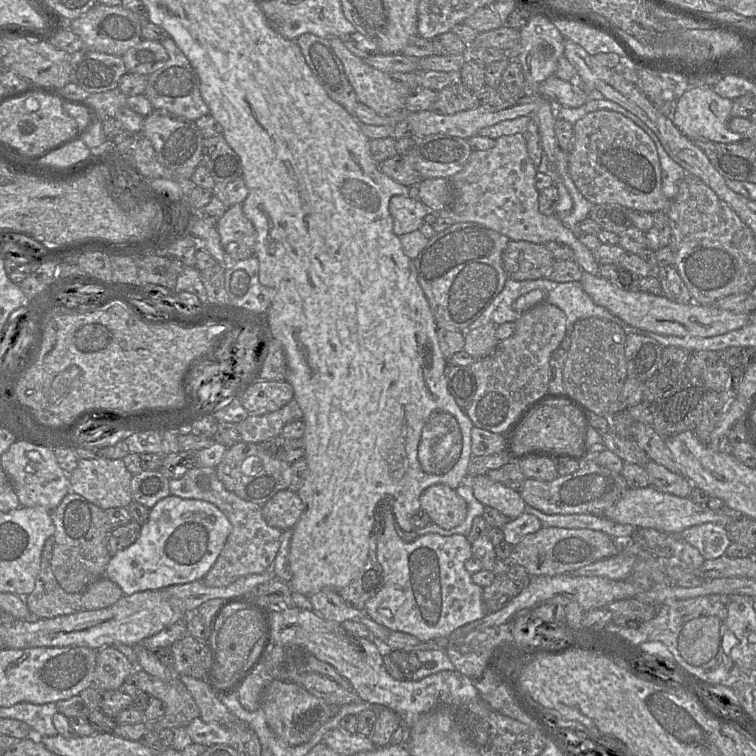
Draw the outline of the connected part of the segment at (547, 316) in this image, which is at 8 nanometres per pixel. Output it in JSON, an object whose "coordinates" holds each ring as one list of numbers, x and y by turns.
{"coordinates":[[543,301,521,313,515,321,514,333,509,338,499,341,488,356,475,360,462,349,447,359,447,363,450,365,470,367,470,371,474,376,475,392,470,405,465,410,473,426,493,433,501,433,528,403,548,391,550,356,555,349,560,347,565,337,566,322,566,315,559,307]]}

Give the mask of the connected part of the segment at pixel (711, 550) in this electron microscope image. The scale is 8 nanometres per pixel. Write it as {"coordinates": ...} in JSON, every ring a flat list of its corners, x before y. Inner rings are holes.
{"coordinates":[[714,523,692,526,683,530,679,536,694,546,704,560,713,560,723,556,727,547,733,543,729,539,726,527]]}

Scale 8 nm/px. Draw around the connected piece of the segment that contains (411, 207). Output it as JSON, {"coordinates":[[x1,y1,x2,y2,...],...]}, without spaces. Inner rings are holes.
{"coordinates":[[395,195,389,201,389,212,393,218,394,233,401,236,418,230,428,209,420,200]]}

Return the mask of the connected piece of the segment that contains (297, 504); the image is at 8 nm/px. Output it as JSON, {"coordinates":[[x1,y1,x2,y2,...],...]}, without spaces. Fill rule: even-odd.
{"coordinates":[[290,489,277,492,262,507,262,514,268,525,282,532,293,529,304,510,298,493]]}

